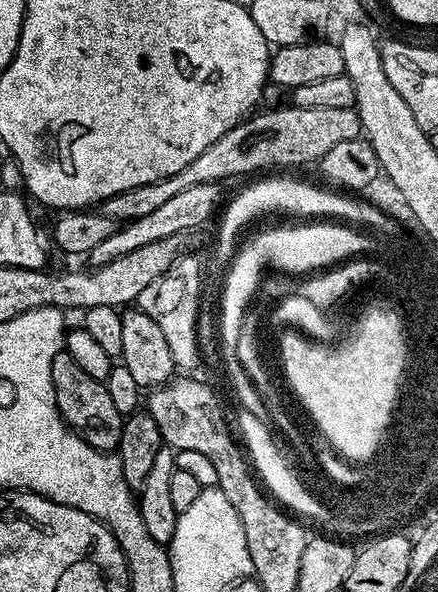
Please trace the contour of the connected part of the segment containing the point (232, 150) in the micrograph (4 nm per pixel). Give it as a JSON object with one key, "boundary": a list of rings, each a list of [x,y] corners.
{"boundary":[[[283,104],[275,109],[265,109],[253,113],[230,128],[226,136],[214,140],[214,144],[210,144],[210,148],[206,148],[198,160],[190,160],[182,172],[174,172],[174,176],[166,176],[162,180],[154,180],[150,184],[142,184],[138,188],[110,196],[102,203],[102,213],[120,224],[133,222],[142,216],[150,216],[150,212],[155,212],[166,200],[171,200],[176,193],[186,188],[194,188],[194,184],[236,178],[239,174],[256,176],[261,172],[288,172],[291,166],[304,166],[307,162],[316,164],[330,148],[337,147],[343,141],[359,139],[361,134],[360,118],[352,106],[302,108]]]}

